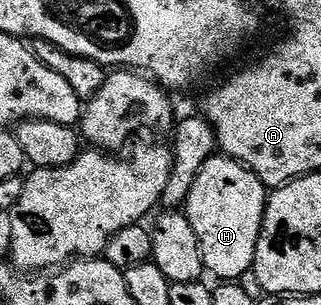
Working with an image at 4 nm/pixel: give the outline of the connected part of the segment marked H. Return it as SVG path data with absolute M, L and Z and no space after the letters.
M213 155L198 171L198 179L190 187L186 216L190 227L194 227L194 235L198 235L204 268L217 277L217 282L239 282L239 277L255 266L269 196L260 176L232 157Z

